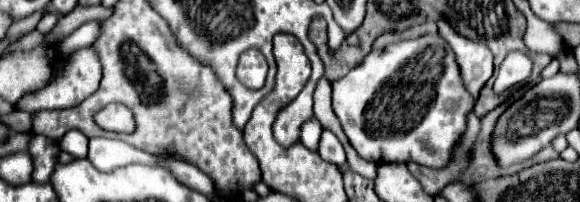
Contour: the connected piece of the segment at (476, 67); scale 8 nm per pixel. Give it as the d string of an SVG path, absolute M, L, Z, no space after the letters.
M446 20L438 22L438 30L440 30L440 36L450 44L450 48L456 54L464 88L474 98L478 98L482 86L492 76L492 52L484 44L478 44L460 36Z

